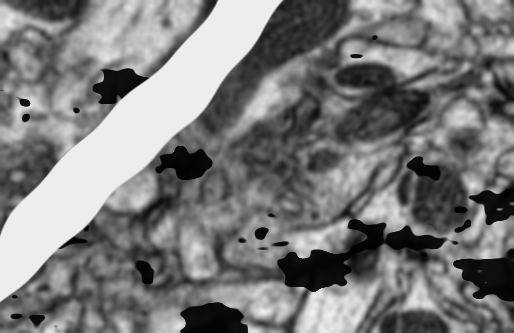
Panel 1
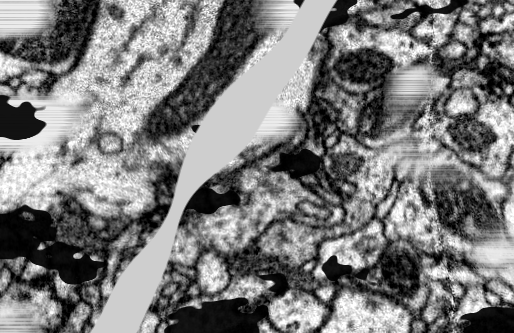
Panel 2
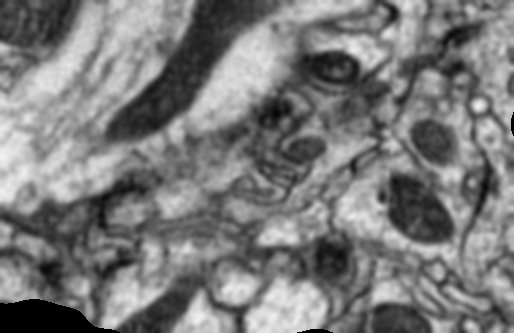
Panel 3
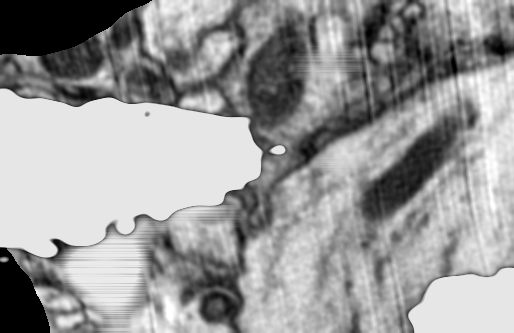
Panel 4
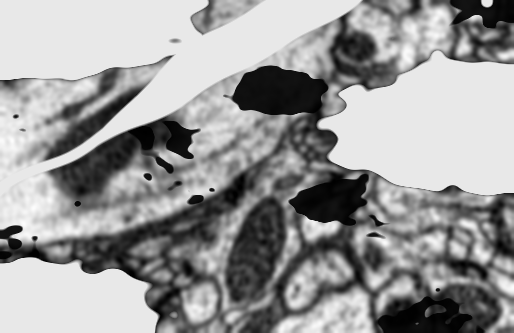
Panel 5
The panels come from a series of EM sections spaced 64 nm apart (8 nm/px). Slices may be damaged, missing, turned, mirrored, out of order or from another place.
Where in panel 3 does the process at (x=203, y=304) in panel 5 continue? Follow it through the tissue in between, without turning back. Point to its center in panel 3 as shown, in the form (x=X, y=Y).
(x=152, y=251)

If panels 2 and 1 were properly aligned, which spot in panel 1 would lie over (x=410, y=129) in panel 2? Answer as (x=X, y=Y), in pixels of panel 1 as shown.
(x=404, y=133)

